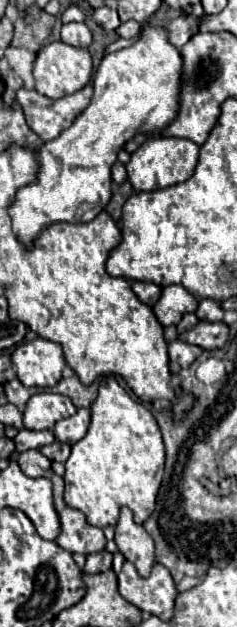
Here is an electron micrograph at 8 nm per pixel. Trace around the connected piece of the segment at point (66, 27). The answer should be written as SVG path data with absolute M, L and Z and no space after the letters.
M83 22L63 24L63 28L61 28L61 40L65 44L77 46L77 48L87 48L91 44L91 30Z

